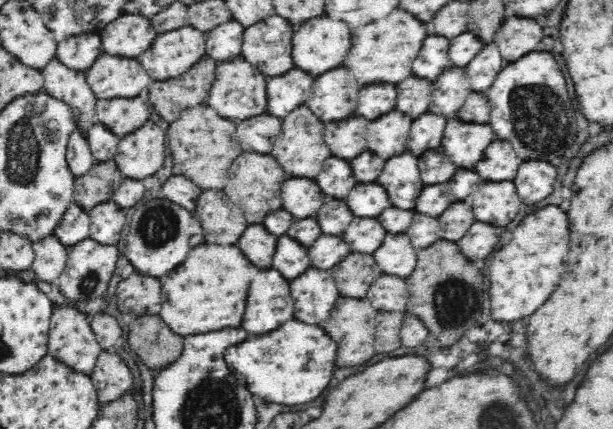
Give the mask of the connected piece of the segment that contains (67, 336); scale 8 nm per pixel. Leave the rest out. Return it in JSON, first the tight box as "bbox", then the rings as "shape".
{"bbox":[48,308,103,376],"shape":[[[55,308],[51,319],[48,352],[51,358],[79,374],[90,376],[94,373],[98,359],[103,353],[88,319],[73,308]]]}

